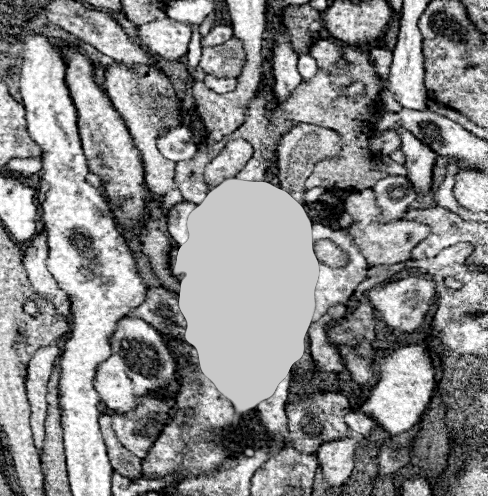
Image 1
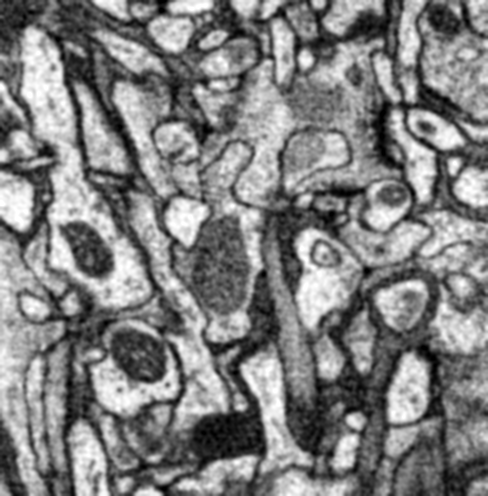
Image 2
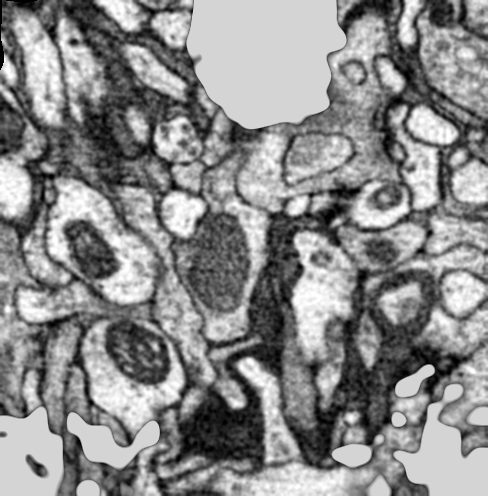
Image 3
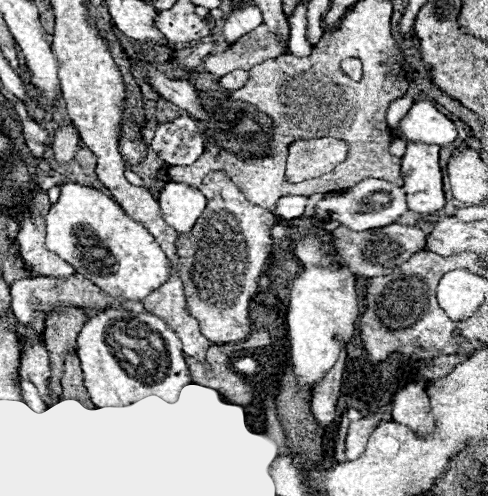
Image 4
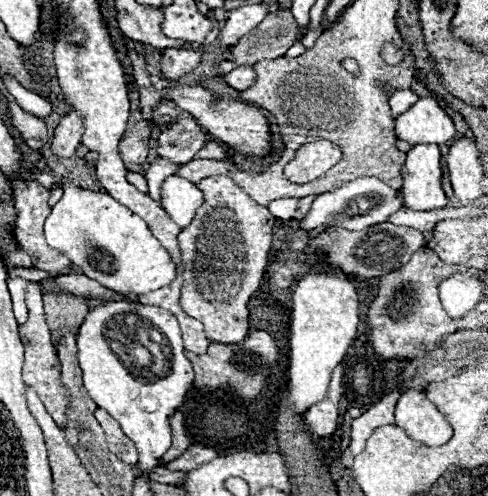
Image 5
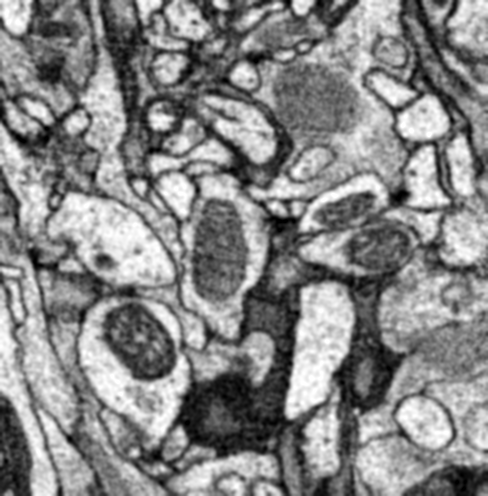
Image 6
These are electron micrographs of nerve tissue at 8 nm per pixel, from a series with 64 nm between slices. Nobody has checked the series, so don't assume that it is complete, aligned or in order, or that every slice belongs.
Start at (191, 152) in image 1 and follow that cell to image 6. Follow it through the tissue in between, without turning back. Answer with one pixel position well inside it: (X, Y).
(191, 131)

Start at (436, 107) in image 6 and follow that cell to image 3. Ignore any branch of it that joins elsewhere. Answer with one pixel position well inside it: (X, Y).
(424, 123)

